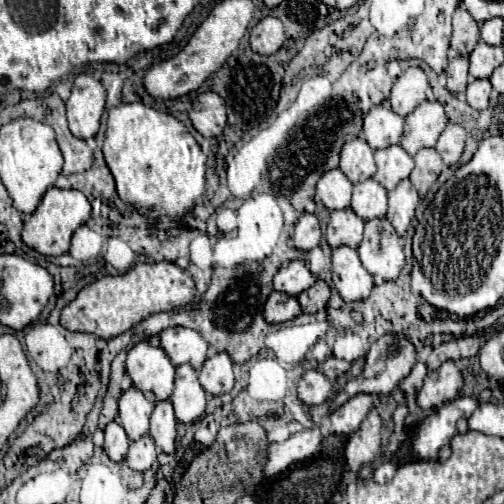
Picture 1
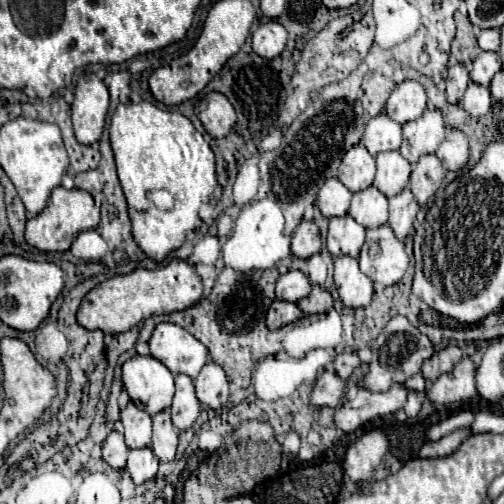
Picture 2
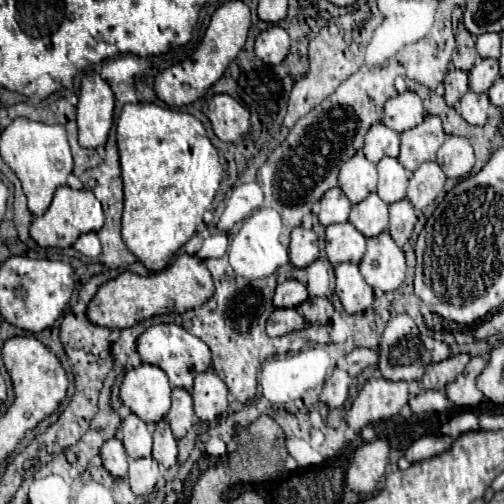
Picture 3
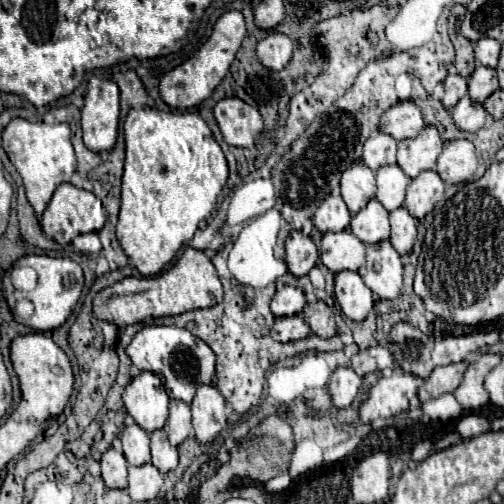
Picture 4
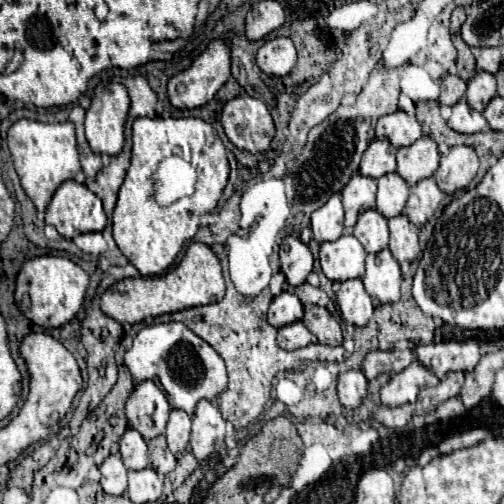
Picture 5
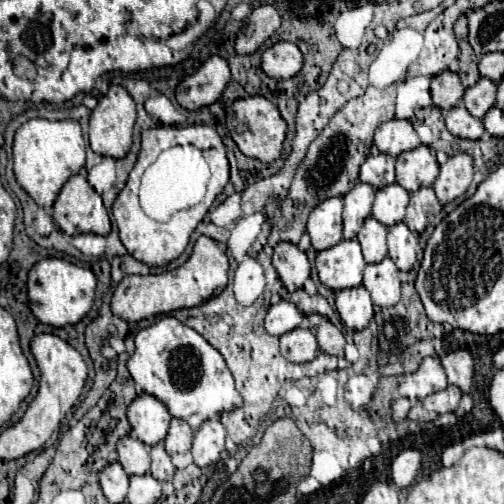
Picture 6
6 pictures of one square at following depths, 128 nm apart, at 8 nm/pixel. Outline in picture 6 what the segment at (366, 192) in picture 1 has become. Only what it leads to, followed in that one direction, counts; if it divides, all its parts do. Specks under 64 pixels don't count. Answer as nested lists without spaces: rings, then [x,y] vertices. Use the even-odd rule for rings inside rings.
[[[374,216],[364,220],[364,226],[358,232],[358,242],[366,262],[380,262],[388,254],[386,246],[386,226],[380,224]]]

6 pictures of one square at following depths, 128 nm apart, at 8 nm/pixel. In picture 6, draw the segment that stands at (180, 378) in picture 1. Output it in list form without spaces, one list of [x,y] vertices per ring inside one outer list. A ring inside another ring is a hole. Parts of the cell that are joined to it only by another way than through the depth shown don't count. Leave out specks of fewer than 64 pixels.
[[[172,418],[170,422],[170,428],[168,428],[168,434],[164,438],[164,446],[166,446],[166,452],[168,454],[174,454],[174,452],[188,452],[190,450],[190,444],[192,444],[192,428],[186,420],[180,420],[180,418]]]

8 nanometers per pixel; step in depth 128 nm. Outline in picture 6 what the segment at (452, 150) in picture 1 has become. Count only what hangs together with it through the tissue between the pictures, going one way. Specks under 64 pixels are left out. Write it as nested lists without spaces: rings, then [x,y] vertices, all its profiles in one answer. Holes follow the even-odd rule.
[[[456,152],[456,156],[450,156],[442,166],[436,182],[432,184],[438,200],[442,204],[448,204],[462,196],[474,176],[474,160],[466,152]]]

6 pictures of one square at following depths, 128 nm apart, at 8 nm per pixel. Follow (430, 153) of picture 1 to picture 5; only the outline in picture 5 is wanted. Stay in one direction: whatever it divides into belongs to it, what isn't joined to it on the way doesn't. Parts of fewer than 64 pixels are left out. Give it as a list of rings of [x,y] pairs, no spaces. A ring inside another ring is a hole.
[[[424,178],[410,188],[410,198],[406,202],[404,214],[416,226],[424,226],[434,210],[440,206],[444,192],[438,188],[434,178]]]

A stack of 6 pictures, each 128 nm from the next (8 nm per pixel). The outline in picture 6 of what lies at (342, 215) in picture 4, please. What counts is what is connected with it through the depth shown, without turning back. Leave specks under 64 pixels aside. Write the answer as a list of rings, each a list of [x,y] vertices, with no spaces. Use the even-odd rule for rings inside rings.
[[[334,196],[320,202],[308,218],[306,232],[318,252],[338,244],[342,240],[342,198]]]

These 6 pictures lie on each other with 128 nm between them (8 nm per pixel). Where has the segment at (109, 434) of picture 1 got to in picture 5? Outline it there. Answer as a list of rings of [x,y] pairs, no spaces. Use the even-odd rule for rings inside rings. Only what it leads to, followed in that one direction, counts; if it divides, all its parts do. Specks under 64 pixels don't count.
[[[110,454],[102,466],[100,466],[100,472],[102,472],[102,478],[100,478],[100,484],[104,488],[106,494],[112,494],[112,496],[122,496],[126,492],[126,468],[122,464],[122,458],[120,454]]]

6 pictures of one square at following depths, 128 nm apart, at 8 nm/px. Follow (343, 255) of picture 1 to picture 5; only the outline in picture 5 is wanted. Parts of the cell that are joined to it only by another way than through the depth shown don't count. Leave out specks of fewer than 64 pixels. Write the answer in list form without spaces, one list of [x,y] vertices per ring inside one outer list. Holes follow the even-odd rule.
[[[360,278],[340,282],[340,290],[336,292],[336,302],[342,312],[342,320],[354,326],[364,326],[374,312],[374,302],[368,296]]]

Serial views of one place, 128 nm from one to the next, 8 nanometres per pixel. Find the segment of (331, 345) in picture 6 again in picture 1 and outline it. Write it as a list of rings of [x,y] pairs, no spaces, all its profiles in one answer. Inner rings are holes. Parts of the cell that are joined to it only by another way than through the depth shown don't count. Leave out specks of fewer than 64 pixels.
[[[316,280],[312,284],[312,288],[306,288],[298,296],[302,312],[320,312],[320,310],[324,310],[328,298],[330,298],[330,288],[324,280]]]

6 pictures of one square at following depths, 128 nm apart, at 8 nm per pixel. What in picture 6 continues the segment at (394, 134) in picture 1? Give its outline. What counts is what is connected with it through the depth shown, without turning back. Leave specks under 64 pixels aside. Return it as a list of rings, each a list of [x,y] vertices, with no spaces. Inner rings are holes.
[[[374,150],[366,162],[360,166],[360,180],[370,184],[372,188],[382,188],[386,184],[394,182],[394,156],[388,156],[384,152]]]

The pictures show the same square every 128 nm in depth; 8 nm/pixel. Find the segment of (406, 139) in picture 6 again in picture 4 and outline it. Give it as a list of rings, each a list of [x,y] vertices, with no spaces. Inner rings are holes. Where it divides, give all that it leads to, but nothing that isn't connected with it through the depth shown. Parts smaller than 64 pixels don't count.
[[[402,100],[388,108],[382,114],[380,120],[380,130],[390,134],[394,140],[404,140],[404,138],[414,138],[424,126],[422,112],[416,108],[412,100]]]

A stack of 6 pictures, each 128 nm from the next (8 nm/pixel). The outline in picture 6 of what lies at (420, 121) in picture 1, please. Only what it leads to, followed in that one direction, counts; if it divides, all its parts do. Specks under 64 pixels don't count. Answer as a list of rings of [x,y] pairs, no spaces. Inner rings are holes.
[[[420,144],[396,158],[396,182],[410,194],[422,186],[430,186],[438,176],[438,162],[430,146]]]

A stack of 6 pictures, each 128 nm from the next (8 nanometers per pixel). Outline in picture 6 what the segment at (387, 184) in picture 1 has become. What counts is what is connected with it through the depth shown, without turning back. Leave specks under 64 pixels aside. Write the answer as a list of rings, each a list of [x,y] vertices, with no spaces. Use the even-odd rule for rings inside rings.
[[[388,184],[376,190],[376,200],[372,206],[372,216],[380,220],[384,226],[392,226],[404,220],[408,206],[408,192],[400,184]]]

